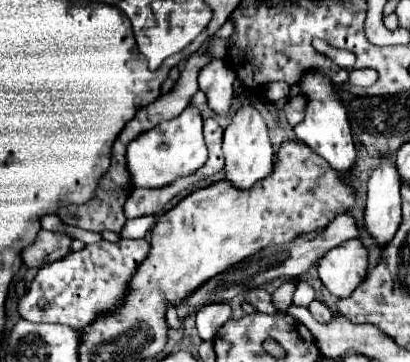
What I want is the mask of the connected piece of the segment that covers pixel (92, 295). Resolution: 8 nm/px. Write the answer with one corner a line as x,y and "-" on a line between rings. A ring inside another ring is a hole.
119,240
119,242
97,242
89,244
79,252
43,266
35,280
31,282
29,292
19,300
19,314
29,322
47,322
47,324
67,324
73,330
81,330
91,324
99,314
115,308
125,292
127,282
135,274
137,266
149,254
147,240

